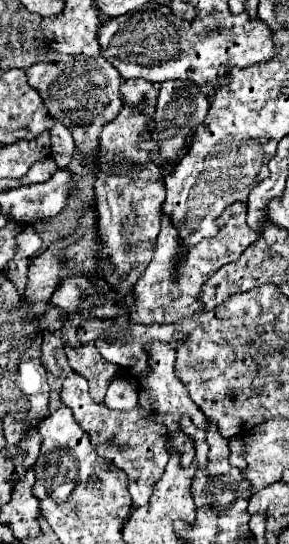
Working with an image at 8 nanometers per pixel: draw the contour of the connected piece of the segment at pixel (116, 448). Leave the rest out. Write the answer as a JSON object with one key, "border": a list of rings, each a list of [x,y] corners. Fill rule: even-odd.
{"border":[[[71,372],[65,378],[61,400],[65,406],[73,410],[75,420],[91,436],[95,450],[127,474],[133,506],[145,506],[153,493],[153,486],[161,478],[165,464],[169,460],[169,452],[165,450],[165,440],[167,440],[165,426],[153,422],[147,412],[141,410],[141,406],[123,412],[123,410],[109,410],[105,404],[95,402],[89,396],[87,380],[75,372]]]}

